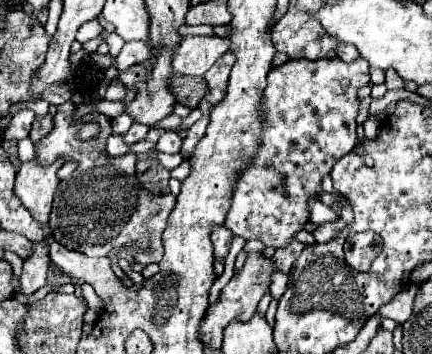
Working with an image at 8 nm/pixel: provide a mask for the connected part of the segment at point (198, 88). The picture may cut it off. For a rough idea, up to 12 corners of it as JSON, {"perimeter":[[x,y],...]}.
{"perimeter":[[174,74],[170,80],[178,104],[198,108],[208,92],[204,78]]}

